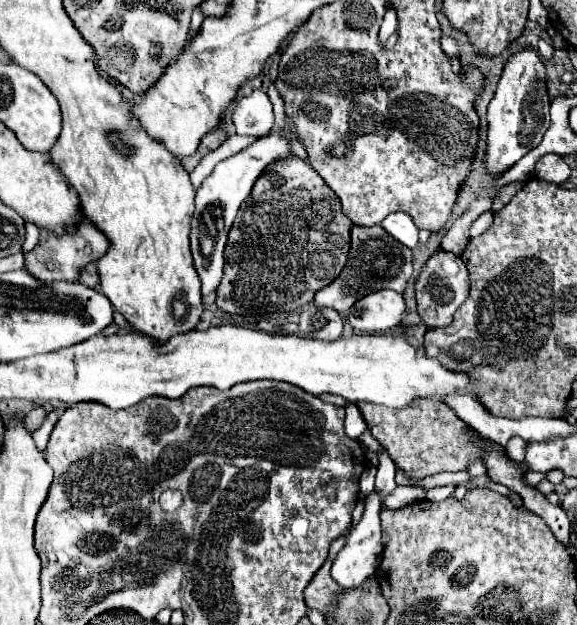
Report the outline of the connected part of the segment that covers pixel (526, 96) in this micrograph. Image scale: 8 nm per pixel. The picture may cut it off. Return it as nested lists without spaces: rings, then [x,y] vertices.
[[[523,48],[507,60],[497,84],[497,92],[487,108],[489,140],[485,160],[493,172],[505,172],[529,150],[539,146],[549,128],[549,106],[551,98],[547,92],[545,62],[533,48]]]

